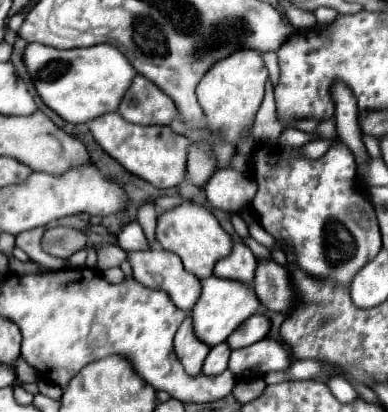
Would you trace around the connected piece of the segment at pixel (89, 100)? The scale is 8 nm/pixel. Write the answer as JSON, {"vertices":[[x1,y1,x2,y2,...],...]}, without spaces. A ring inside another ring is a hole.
{"vertices":[[29,43,23,53,23,63,43,103,67,123,87,123,107,111,115,111,135,77,135,69,125,55,107,43,65,51,41,43]]}

